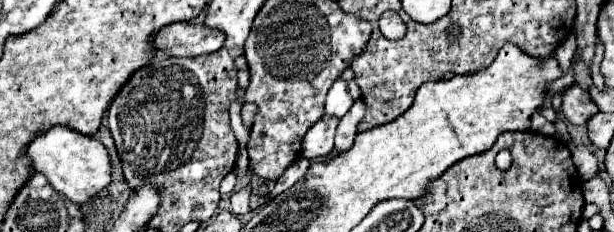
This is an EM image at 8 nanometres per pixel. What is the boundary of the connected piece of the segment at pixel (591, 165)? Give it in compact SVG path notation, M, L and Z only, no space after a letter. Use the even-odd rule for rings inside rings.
M576 145L572 149L572 159L574 159L574 165L578 169L578 175L580 179L586 183L590 179L594 179L598 175L598 159L596 155L592 153L590 145Z

